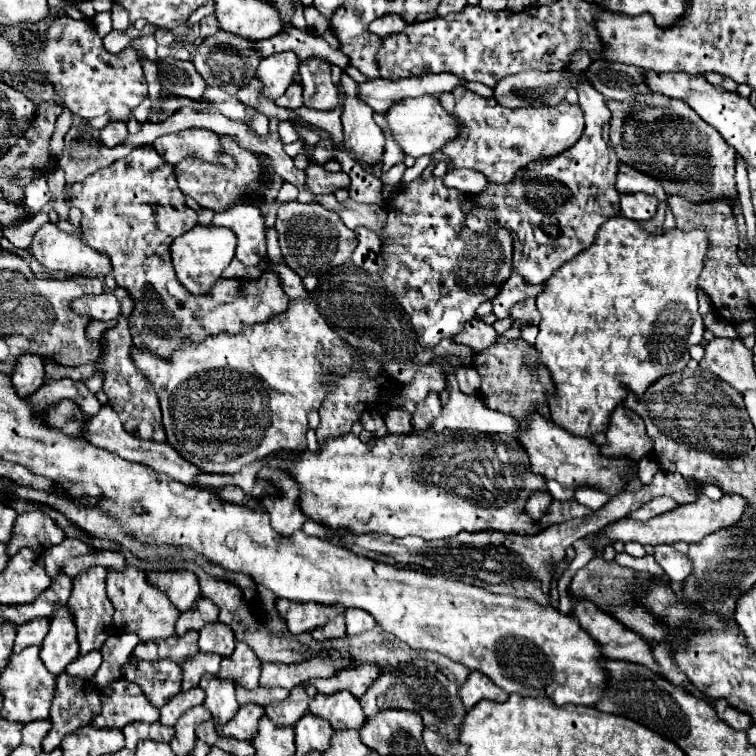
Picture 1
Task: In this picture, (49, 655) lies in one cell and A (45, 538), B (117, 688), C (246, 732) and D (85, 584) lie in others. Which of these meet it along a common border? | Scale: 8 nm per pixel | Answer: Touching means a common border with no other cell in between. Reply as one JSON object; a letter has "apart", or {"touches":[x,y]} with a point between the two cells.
{"A":"apart","B":"apart","C":"apart","D":{"touches":[75,626]}}

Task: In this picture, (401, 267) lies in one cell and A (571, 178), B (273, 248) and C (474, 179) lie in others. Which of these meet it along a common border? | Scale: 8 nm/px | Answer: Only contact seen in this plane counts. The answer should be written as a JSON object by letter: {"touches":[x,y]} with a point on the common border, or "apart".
{"A":{"touches":[496,223]},"B":"apart","C":{"touches":[444,184]}}

